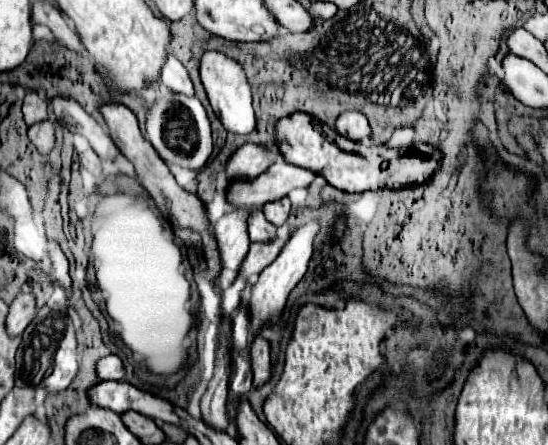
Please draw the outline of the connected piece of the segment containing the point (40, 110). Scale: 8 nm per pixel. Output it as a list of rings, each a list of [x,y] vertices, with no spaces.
[[[28,91],[24,97],[24,105],[22,105],[22,113],[26,119],[26,125],[34,125],[40,123],[44,119],[48,119],[48,101],[44,97],[40,97],[34,91]]]

